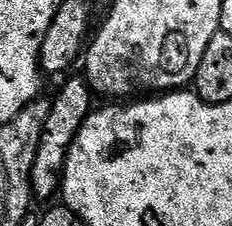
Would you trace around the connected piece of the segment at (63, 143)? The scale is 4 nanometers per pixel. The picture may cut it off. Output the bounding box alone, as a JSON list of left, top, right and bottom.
[31,76,93,201]

